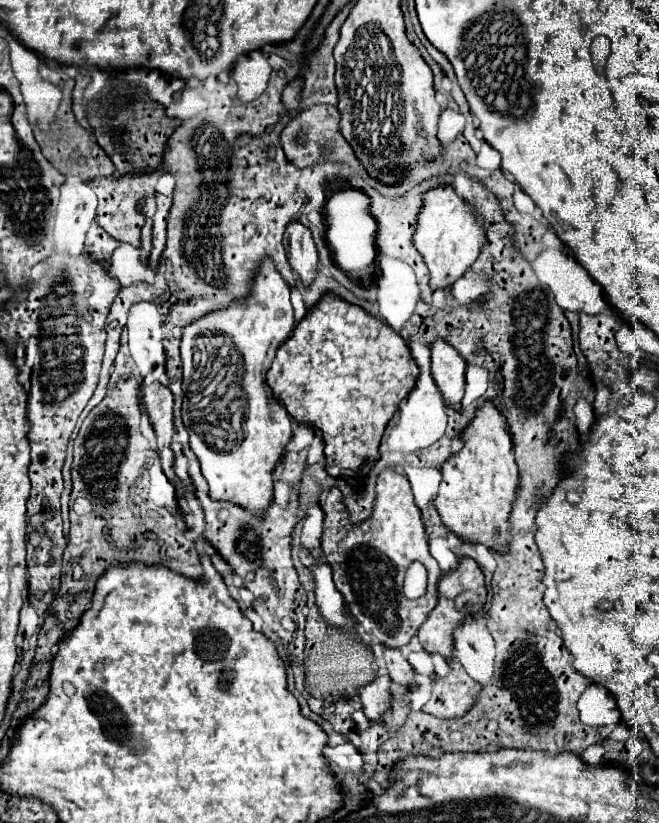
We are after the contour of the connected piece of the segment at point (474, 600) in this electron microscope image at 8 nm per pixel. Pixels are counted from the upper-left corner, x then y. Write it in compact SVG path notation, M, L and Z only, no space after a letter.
M464 556L458 560L458 566L456 570L450 570L450 572L444 572L440 576L440 584L438 584L438 602L436 602L436 608L430 612L428 620L420 626L418 630L418 638L424 646L426 652L438 652L446 658L452 656L452 630L454 626L464 620L466 614L470 614L474 608L482 608L486 602L486 586L484 586L484 574L480 570L480 566Z

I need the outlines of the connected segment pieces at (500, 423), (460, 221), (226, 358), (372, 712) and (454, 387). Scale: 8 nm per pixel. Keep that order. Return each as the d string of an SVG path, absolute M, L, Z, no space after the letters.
M492 400L476 408L476 416L464 428L462 450L452 454L440 468L442 482L434 506L442 522L456 536L502 550L508 544L508 516L518 486L518 466L514 462L514 444L508 422Z
M440 184L422 194L422 206L416 214L414 246L430 270L430 288L452 286L478 258L486 244L486 226L480 222L476 206L456 194L450 184Z
M264 258L256 268L250 280L250 290L244 298L196 318L182 330L182 422L190 434L190 448L200 460L202 474L210 486L210 496L214 500L230 500L258 514L264 512L272 500L272 470L282 458L282 452L292 436L290 418L288 412L284 412L284 406L276 400L276 412L270 410L270 404L274 404L274 394L268 392L266 372L272 364L276 348L290 336L294 324L296 320L290 304L290 288L272 260Z
M386 672L378 674L372 682L358 688L358 698L368 720L382 720L382 714L388 706L388 688L390 676Z
M436 338L432 350L432 376L438 384L444 400L452 408L460 408L464 396L464 368L466 362L444 338Z

